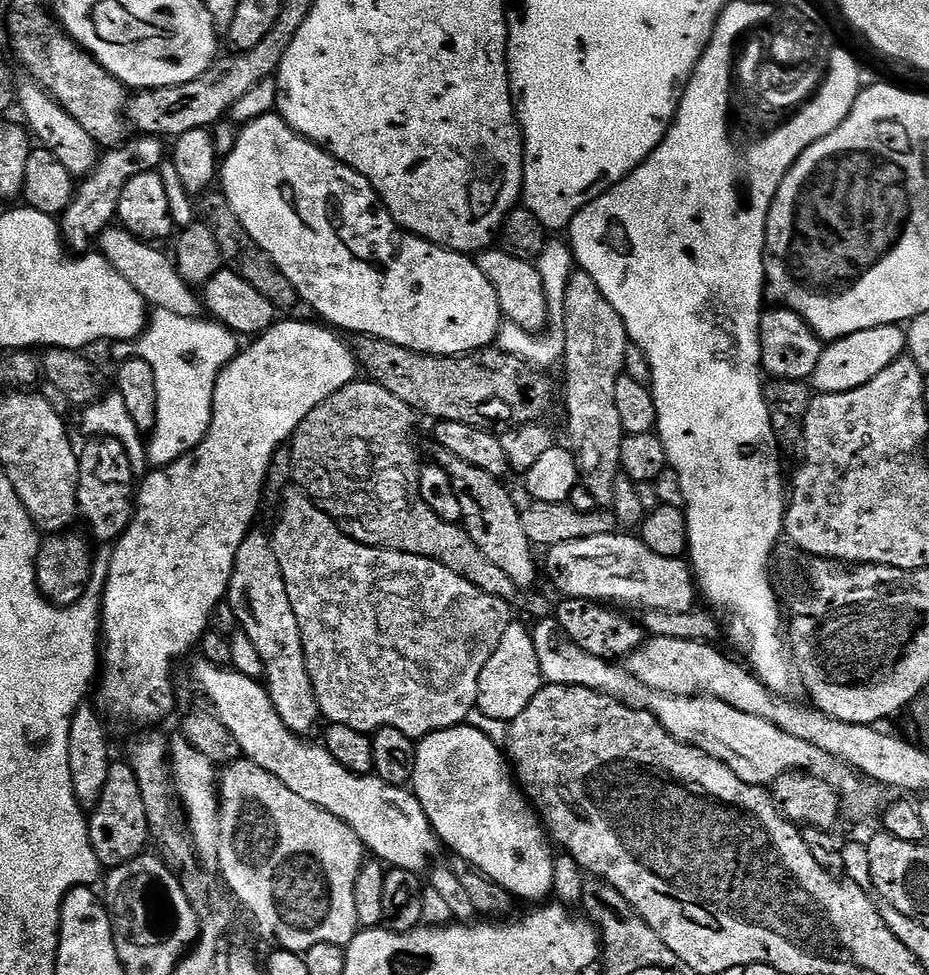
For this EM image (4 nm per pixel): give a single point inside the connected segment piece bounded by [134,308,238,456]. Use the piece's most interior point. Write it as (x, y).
(187, 355)

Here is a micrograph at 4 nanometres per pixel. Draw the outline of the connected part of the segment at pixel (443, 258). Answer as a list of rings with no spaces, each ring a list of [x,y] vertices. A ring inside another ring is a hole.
[[[278,114],[251,120],[240,128],[240,137],[238,142],[234,142],[234,150],[230,150],[230,154],[223,157],[222,167],[218,172],[218,184],[222,195],[230,202],[230,210],[234,210],[238,222],[246,226],[246,234],[250,234],[250,238],[254,238],[254,242],[258,242],[258,246],[266,250],[266,254],[270,254],[274,266],[278,266],[278,270],[282,270],[282,274],[290,278],[290,286],[294,286],[294,290],[298,290],[301,298],[312,307],[313,313],[333,329],[344,334],[361,332],[367,336],[382,338],[415,352],[423,352],[426,356],[464,356],[467,352],[478,352],[497,343],[502,323],[498,294],[494,294],[490,278],[486,278],[486,274],[478,270],[475,259],[463,252],[451,252],[449,248],[441,248],[439,244],[423,240],[413,232],[405,232],[394,222],[374,186],[370,186],[370,182],[362,178],[358,170],[346,166],[321,145],[310,142],[305,136],[295,132]]]

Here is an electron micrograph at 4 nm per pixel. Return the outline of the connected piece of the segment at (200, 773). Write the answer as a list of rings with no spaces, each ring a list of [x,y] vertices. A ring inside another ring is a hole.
[[[183,734],[171,737],[168,745],[168,763],[172,770],[172,786],[176,789],[176,799],[182,809],[186,821],[186,832],[191,837],[192,847],[201,861],[215,861],[218,854],[218,834],[220,826],[220,790],[218,787],[218,768],[206,758],[206,754],[198,754],[190,742],[186,742]]]

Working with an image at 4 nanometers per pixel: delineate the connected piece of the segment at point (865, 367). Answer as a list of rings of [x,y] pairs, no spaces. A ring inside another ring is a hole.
[[[883,324],[870,330],[858,330],[858,334],[844,336],[833,340],[825,347],[822,358],[818,358],[818,366],[810,377],[810,384],[817,393],[845,392],[858,386],[866,386],[870,378],[878,378],[886,366],[905,355],[908,347],[907,331],[899,324]]]

